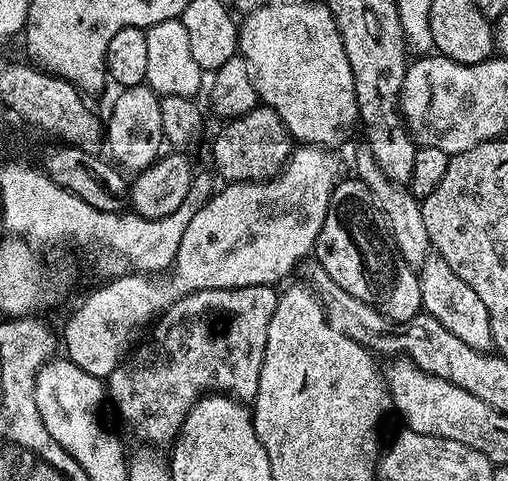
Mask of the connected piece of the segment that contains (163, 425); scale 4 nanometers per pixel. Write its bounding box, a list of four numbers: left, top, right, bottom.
[106,286,277,444]

